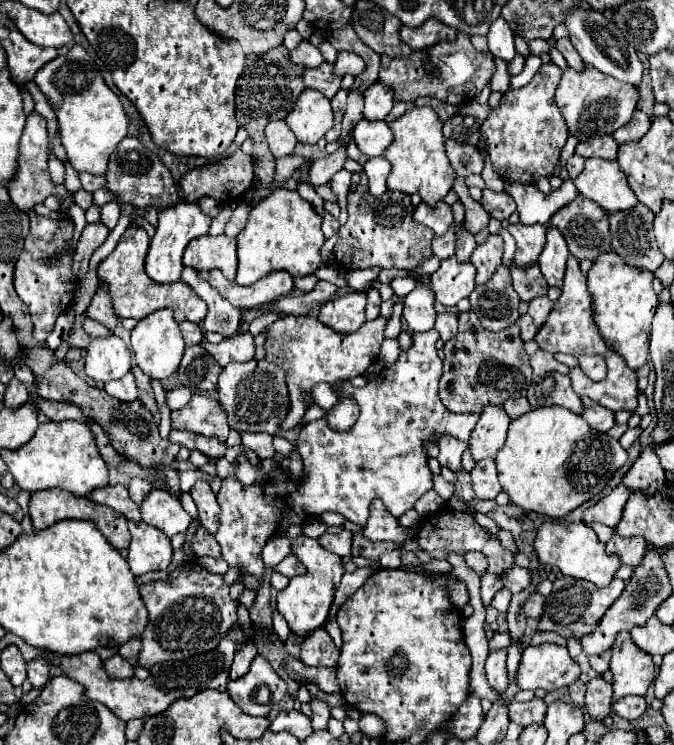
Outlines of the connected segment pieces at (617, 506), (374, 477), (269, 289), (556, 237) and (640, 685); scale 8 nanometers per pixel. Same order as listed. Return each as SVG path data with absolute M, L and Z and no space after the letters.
M622 484L616 486L604 500L600 500L598 504L590 506L590 508L584 512L582 522L584 522L584 524L600 522L600 524L606 524L606 526L610 526L610 528L616 528L618 522L620 522L620 516L622 516L622 510L624 510L624 504L626 504L628 496L630 496L628 488L624 488Z
M414 332L412 334L412 346L410 350L402 350L394 368L384 368L378 376L370 378L366 386L354 388L352 384L344 384L342 396L350 396L360 406L360 416L356 424L346 432L330 430L326 420L314 420L304 426L300 434L300 456L302 456L302 474L296 480L284 480L284 482L262 482L262 484L250 484L242 486L236 476L226 476L222 480L222 486L218 490L218 504L222 508L220 512L220 526L216 540L220 544L222 558L228 562L228 566L240 568L244 574L256 576L258 580L264 574L264 562L262 562L262 548L264 544L274 536L274 524L278 524L278 532L286 532L290 524L304 524L310 514L324 514L324 512L338 512L346 516L350 522L366 524L368 518L368 506L374 498L380 498L390 514L396 518L406 514L410 508L414 508L416 500L428 492L432 484L432 472L428 468L428 454L426 454L426 442L432 442L430 436L434 434L434 442L440 440L440 436L452 436L460 442L468 442L470 432L474 430L480 414L452 414L446 410L446 406L438 398L438 380L442 376L442 360L436 354L436 340L438 332Z
M212 270L208 282L212 288L218 290L222 298L226 298L232 306L240 310L250 310L262 304L270 304L280 296L288 294L294 286L294 280L290 278L288 272L272 272L252 286L238 286L234 282L228 282L224 274L220 274L220 270Z
M548 228L546 246L538 258L538 266L540 266L548 286L562 288L564 272L566 272L566 260L568 260L568 248L564 242L564 236L556 228Z
M620 632L612 646L610 672L614 674L614 700L630 694L646 694L656 678L652 656L644 654L630 640L630 632Z

